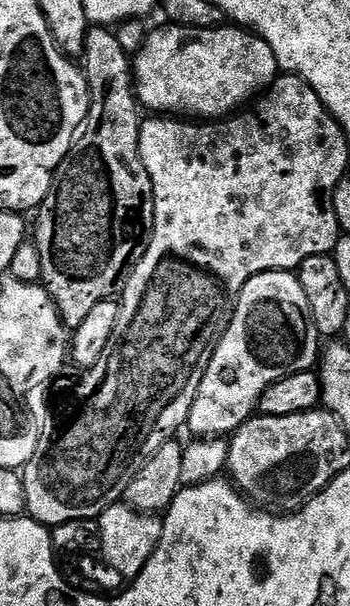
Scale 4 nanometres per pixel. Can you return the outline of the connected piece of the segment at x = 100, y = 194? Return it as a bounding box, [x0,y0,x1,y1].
[35,25,155,331]

